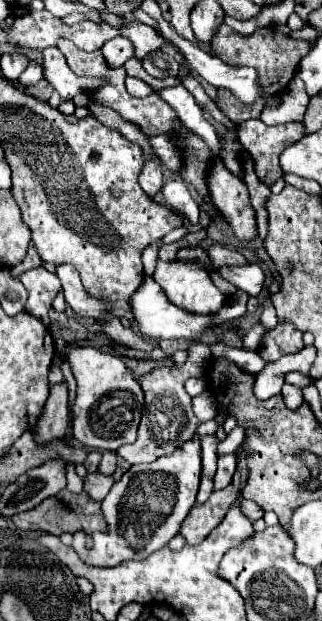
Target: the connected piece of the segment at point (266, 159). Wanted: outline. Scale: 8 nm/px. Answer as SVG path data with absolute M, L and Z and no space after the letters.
M249 119L239 127L237 135L241 145L251 153L255 161L255 173L259 181L273 185L283 175L279 165L281 151L287 145L303 139L305 127L303 121L269 127L261 119Z

